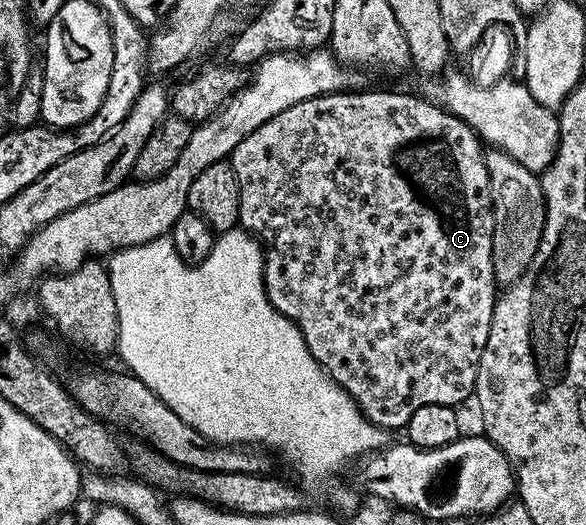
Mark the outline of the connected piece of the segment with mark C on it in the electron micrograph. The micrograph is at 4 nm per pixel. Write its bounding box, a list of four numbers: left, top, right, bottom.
[231,90,499,432]

